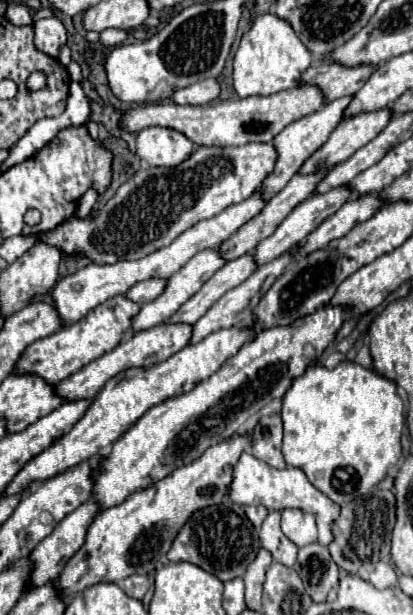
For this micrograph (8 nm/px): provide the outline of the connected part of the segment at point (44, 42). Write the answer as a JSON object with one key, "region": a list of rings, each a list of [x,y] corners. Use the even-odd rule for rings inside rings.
{"region":[[[42,18],[34,24],[36,38],[34,44],[44,54],[58,58],[58,50],[62,44],[66,44],[66,30],[58,18]]]}

